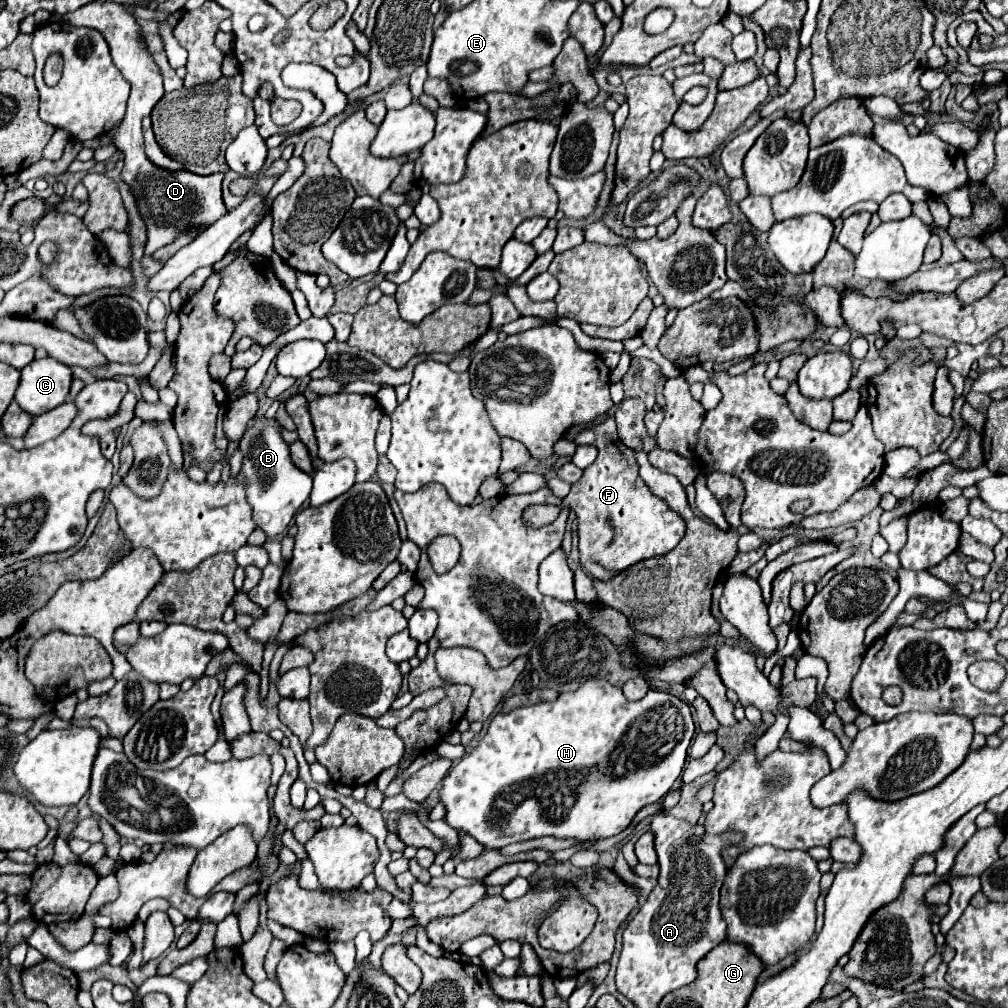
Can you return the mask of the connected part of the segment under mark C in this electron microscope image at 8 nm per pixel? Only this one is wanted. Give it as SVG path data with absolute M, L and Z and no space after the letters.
M46 357L28 363L20 373L22 377L14 401L30 415L46 413L66 401L72 381L68 365Z

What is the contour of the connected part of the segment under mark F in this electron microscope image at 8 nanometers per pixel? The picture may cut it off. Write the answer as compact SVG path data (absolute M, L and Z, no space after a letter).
M608 417L604 423L584 429L574 439L576 445L588 443L598 447L596 461L584 469L578 483L564 497L578 517L580 563L594 579L610 579L616 571L672 551L684 537L684 519L672 511L660 497L652 495L644 479L638 475L634 451L628 449L616 435L616 423Z

